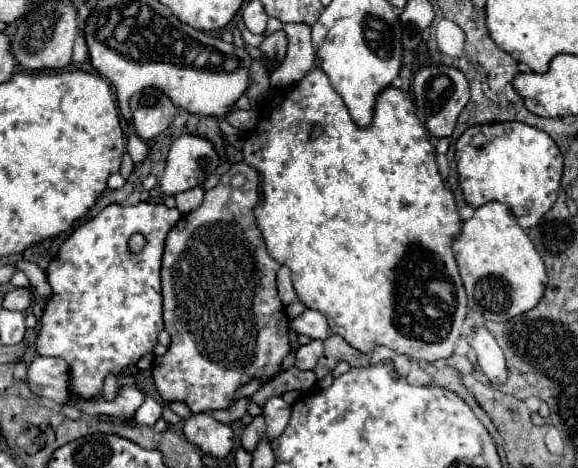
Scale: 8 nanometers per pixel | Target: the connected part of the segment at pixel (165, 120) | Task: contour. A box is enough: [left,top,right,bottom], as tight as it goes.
[130,88,178,140]

